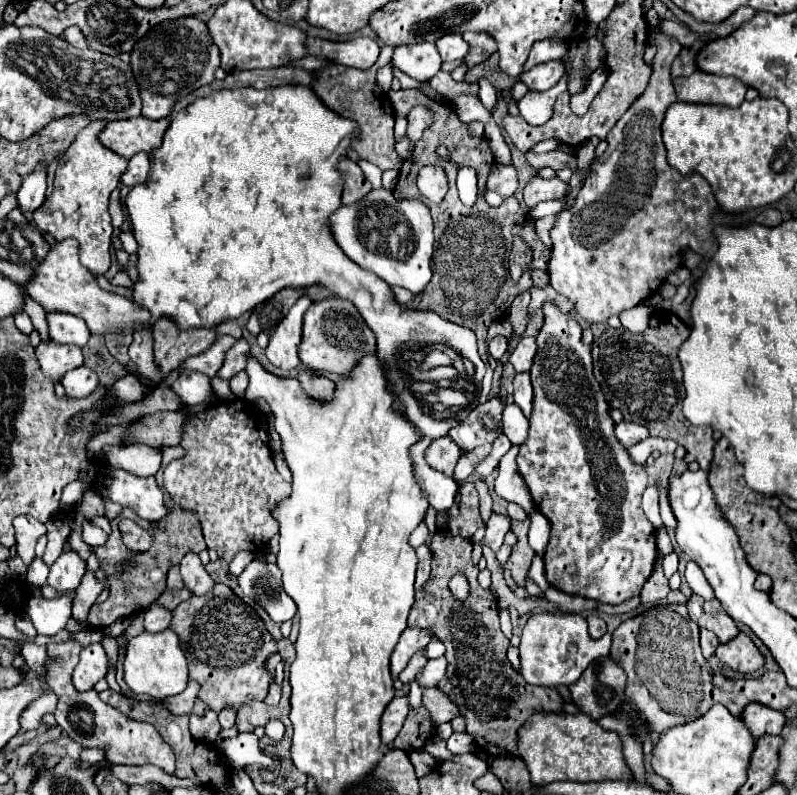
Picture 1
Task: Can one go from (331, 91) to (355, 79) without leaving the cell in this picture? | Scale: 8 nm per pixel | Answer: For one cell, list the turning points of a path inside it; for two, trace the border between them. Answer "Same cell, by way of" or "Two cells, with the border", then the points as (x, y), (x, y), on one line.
Same cell, by way of (343, 87)

